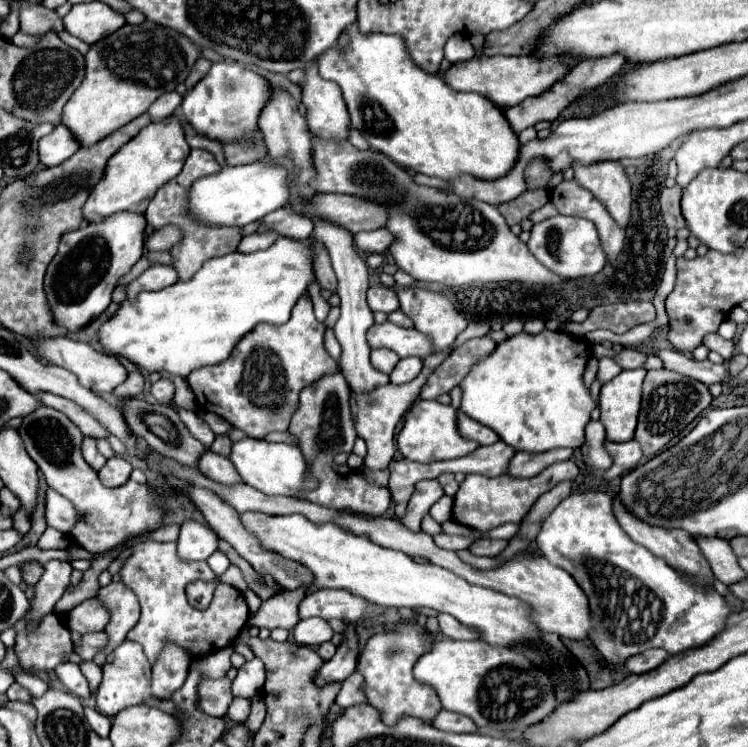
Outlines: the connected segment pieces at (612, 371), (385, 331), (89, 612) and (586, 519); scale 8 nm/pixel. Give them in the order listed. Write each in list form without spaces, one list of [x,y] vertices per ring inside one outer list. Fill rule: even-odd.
[[[599,358],[599,372],[597,378],[601,380],[601,384],[609,382],[611,378],[615,378],[623,368],[619,368],[619,364],[615,364],[613,358]]]
[[[391,322],[373,324],[367,332],[367,342],[371,350],[387,348],[393,350],[399,358],[418,356],[421,360],[425,360],[427,356],[433,354],[431,336],[423,336],[423,332],[415,328],[401,328]]]
[[[89,598],[67,612],[67,628],[75,632],[101,632],[107,620],[109,612],[99,598]]]
[[[573,492],[571,496],[561,500],[561,504],[541,522],[541,530],[535,542],[539,554],[545,556],[551,564],[567,570],[587,594],[595,624],[589,638],[609,662],[625,662],[627,658],[641,654],[649,648],[663,648],[669,654],[699,648],[725,626],[725,618],[731,614],[731,606],[715,590],[699,590],[689,578],[685,580],[677,570],[669,568],[665,560],[655,558],[647,548],[635,544],[623,532],[623,528],[619,528],[619,522],[613,514],[613,498],[605,492]]]

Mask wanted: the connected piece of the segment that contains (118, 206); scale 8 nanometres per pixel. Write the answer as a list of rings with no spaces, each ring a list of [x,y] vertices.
[[[177,116],[145,126],[133,140],[129,140],[121,150],[117,150],[109,158],[99,184],[91,190],[83,206],[83,218],[95,224],[115,212],[143,214],[157,188],[181,172],[187,154],[189,144],[185,142],[183,128]]]

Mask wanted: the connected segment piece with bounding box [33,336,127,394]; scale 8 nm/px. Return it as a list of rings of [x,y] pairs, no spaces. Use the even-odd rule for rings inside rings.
[[[61,336],[53,338],[53,340],[37,340],[33,344],[35,344],[39,356],[45,362],[51,362],[55,366],[61,366],[61,368],[73,372],[79,378],[79,384],[83,384],[91,392],[97,392],[97,394],[111,392],[113,388],[123,384],[123,380],[127,378],[127,370],[117,358],[93,350],[89,344],[83,344],[83,342],[77,342],[77,340],[69,340],[69,338],[61,338]]]

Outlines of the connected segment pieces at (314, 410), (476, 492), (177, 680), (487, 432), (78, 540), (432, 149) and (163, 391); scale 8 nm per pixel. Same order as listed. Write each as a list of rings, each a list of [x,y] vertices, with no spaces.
[[[341,372],[321,376],[319,382],[305,386],[299,394],[299,406],[291,418],[289,432],[299,440],[299,448],[309,464],[309,472],[319,480],[319,486],[301,498],[327,506],[339,508],[349,512],[359,512],[365,516],[383,516],[389,510],[391,494],[387,488],[379,488],[367,484],[363,478],[357,476],[355,470],[345,470],[343,466],[333,464],[333,456],[339,452],[353,452],[355,444],[355,428],[349,410],[349,384]]]
[[[571,460],[555,462],[533,478],[515,478],[509,474],[489,478],[489,476],[481,476],[481,474],[467,474],[465,480],[459,484],[457,494],[453,496],[451,518],[457,524],[463,524],[463,526],[479,530],[479,532],[489,532],[495,526],[505,524],[505,522],[521,522],[541,494],[549,492],[555,484],[559,484],[563,480],[573,480],[577,474],[579,474],[579,468]]]
[[[167,642],[159,654],[159,660],[153,664],[153,696],[171,698],[171,694],[183,686],[189,664],[191,660],[187,660],[187,652]]]
[[[459,410],[459,432],[461,432],[465,438],[469,438],[469,440],[479,442],[481,446],[495,444],[495,442],[499,440],[499,436],[497,436],[491,428],[483,426],[483,424],[479,424],[479,422],[475,422],[475,420],[471,420],[471,418],[465,416],[461,410]]]
[[[47,406],[37,408],[35,412],[31,412],[31,414],[27,414],[23,418],[23,422],[19,426],[19,434],[21,434],[23,442],[25,442],[25,448],[27,448],[29,456],[35,460],[35,464],[43,472],[47,484],[53,490],[57,490],[59,494],[63,494],[67,500],[71,500],[75,510],[79,512],[79,520],[75,522],[73,530],[69,532],[71,540],[77,546],[81,546],[81,548],[85,548],[85,550],[89,550],[93,554],[103,554],[103,552],[113,550],[115,546],[119,546],[119,544],[123,544],[123,542],[127,542],[127,540],[131,540],[131,538],[135,538],[135,536],[139,536],[143,532],[147,532],[147,530],[161,528],[163,508],[159,508],[159,500],[157,500],[155,492],[147,484],[137,484],[133,480],[129,480],[127,484],[123,484],[119,488],[103,486],[101,480],[99,480],[97,470],[93,470],[81,456],[81,432],[79,432],[79,428],[67,416],[63,416],[61,412],[57,412],[53,408],[47,408]]]
[[[357,24],[345,30],[351,38],[345,52],[339,52],[337,46],[329,48],[323,56],[317,58],[319,76],[331,82],[337,82],[343,90],[345,104],[349,108],[351,126],[357,128],[369,146],[385,156],[391,156],[397,164],[413,168],[415,172],[437,176],[443,180],[455,180],[455,176],[471,174],[479,180],[497,180],[505,176],[519,160],[519,138],[511,132],[503,112],[479,94],[463,94],[451,90],[437,74],[427,74],[415,66],[405,50],[405,44],[399,36],[389,34],[369,34],[363,36],[357,30]]]
[[[161,378],[159,382],[155,382],[155,384],[151,386],[151,394],[153,394],[155,400],[161,402],[161,404],[171,404],[173,392],[175,392],[175,386],[173,386],[173,382],[167,380],[167,378]]]

